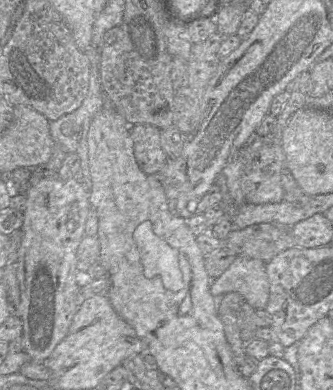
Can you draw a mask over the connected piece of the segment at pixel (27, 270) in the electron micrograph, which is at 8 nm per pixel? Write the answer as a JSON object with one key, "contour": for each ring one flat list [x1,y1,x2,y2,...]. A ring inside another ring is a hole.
{"contour":[[49,177,26,190,27,203,18,248,17,279,20,288,21,344,31,361,43,362,66,337,73,318,82,303,84,276,77,269,76,253,90,212,89,191,75,178,61,180]]}

